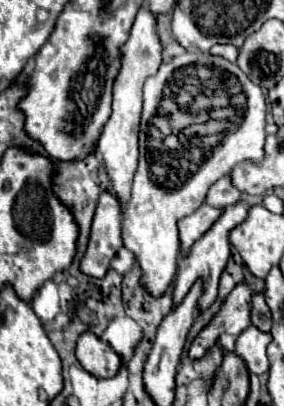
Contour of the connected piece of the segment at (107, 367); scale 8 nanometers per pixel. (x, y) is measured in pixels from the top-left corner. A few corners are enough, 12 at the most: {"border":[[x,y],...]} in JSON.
{"border":[[93,332],[79,336],[75,356],[97,378],[123,364]]}

